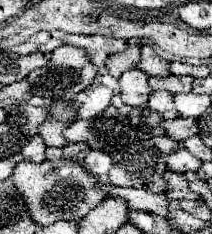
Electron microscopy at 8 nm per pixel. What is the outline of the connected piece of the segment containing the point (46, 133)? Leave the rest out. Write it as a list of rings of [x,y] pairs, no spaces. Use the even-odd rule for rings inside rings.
[[[46,119],[40,127],[38,127],[38,135],[44,139],[46,147],[64,147],[68,141],[62,137],[64,127],[68,127],[70,123],[74,123],[74,119]]]

